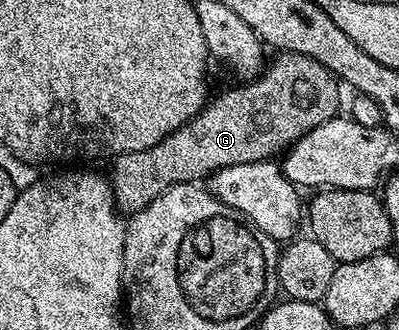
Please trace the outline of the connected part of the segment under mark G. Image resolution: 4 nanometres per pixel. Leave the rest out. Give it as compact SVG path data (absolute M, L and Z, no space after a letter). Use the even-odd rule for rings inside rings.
M285 51L275 57L277 59L273 63L271 60L256 78L236 85L240 87L232 87L229 91L222 92L216 100L213 98L203 111L189 119L183 127L177 127L166 135L162 141L158 141L158 145L115 156L113 163L116 164L112 167L110 182L117 208L124 213L135 213L150 205L154 197L166 193L166 189L179 183L199 184L218 169L226 169L230 165L250 165L275 160L283 156L288 148L294 146L310 129L337 118L341 84L326 65L302 53Z

